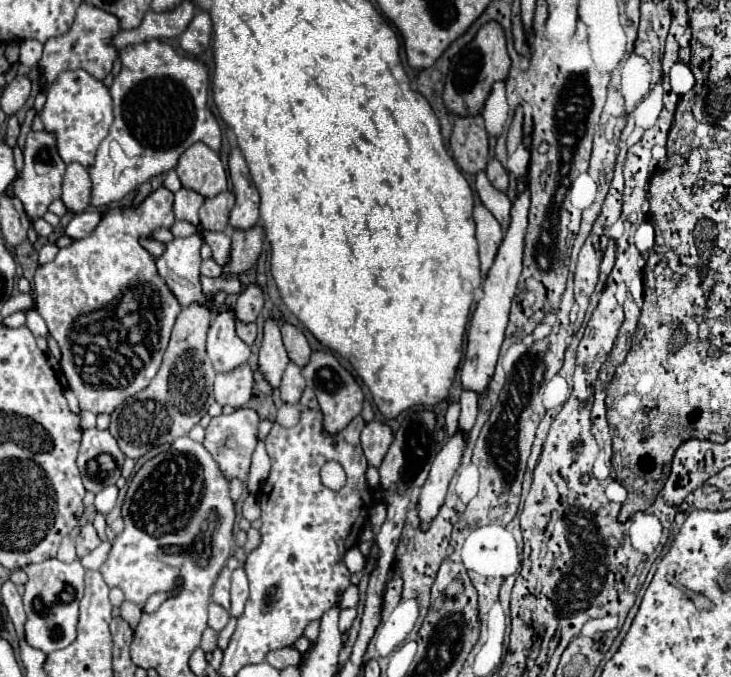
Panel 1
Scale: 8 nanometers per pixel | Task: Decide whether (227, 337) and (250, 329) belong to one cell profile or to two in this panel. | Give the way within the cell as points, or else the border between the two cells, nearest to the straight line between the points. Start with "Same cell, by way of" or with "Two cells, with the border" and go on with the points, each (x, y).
Two cells, with the border (237, 320), (237, 336), (241, 338), (241, 340), (243, 340), (243, 342), (245, 342), (245, 344), (248, 344), (250, 347)

